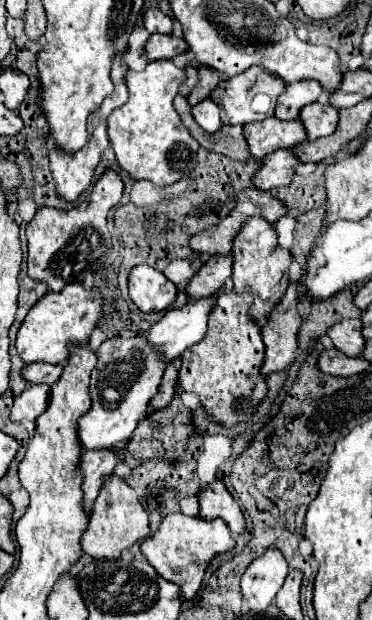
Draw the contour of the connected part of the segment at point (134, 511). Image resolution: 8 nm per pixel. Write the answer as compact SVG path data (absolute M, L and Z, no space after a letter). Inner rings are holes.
M118 476L106 478L106 484L102 486L96 498L96 504L92 508L88 528L82 536L82 550L96 560L118 560L118 556L124 550L128 550L134 542L144 540L148 534L150 534L148 514L138 502L136 492L126 482L122 482Z

